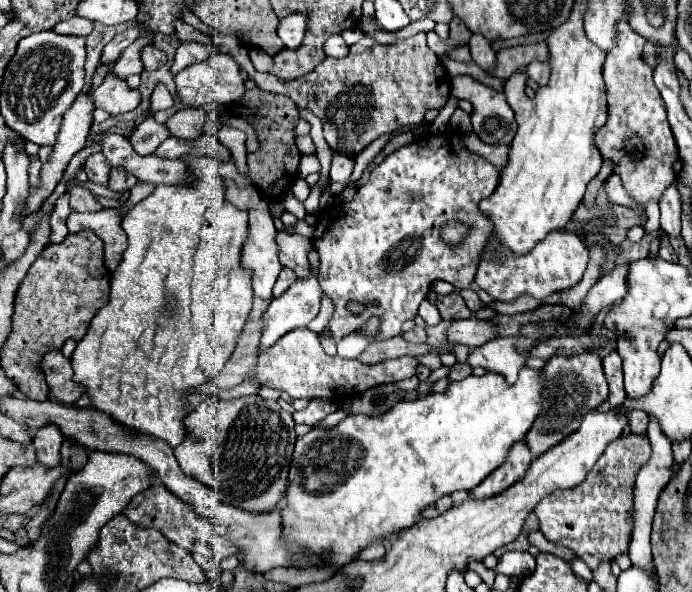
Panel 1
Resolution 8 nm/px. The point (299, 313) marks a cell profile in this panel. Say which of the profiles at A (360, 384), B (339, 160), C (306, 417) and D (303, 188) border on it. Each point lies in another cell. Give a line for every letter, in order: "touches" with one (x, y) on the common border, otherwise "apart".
A: touches (282, 336)
B: apart
C: apart
D: apart

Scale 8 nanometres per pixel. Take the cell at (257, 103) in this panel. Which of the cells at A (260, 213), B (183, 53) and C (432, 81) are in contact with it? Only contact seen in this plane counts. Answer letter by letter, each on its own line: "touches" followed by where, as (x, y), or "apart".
A: touches (259, 190)
B: apart
C: touches (280, 93)

